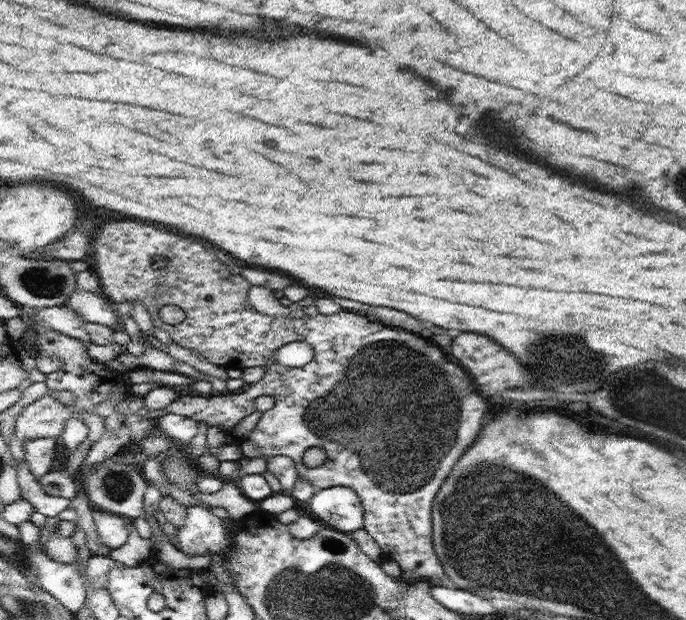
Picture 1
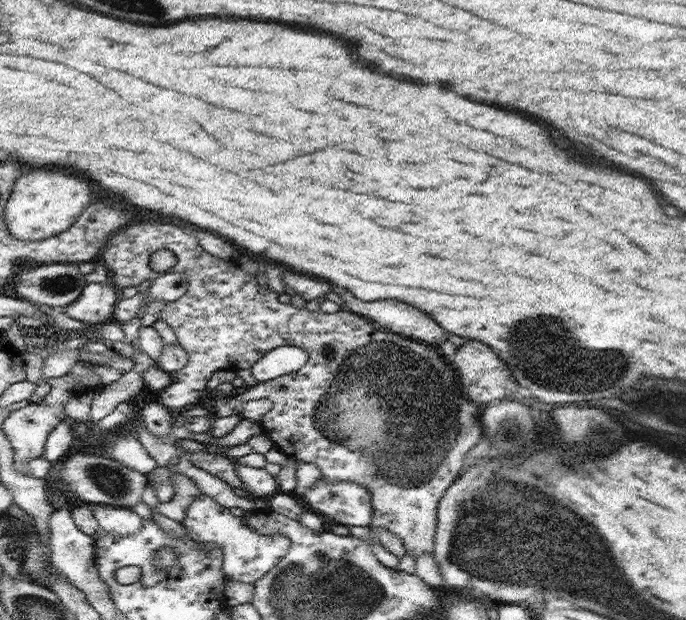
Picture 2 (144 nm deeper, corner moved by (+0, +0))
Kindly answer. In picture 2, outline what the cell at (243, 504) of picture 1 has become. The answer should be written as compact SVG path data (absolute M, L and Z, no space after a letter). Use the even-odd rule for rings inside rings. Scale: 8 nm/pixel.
M135 402L135 406L137 406L137 416L133 420L133 430L137 432L139 440L143 442L143 446L151 454L151 458L159 464L159 468L169 468L173 472L169 476L169 482L173 482L173 498L171 498L171 502L159 502L157 508L155 508L155 512L163 514L163 516L167 516L167 518L171 518L171 520L175 520L175 522L181 524L183 518L185 518L187 508L191 506L191 502L195 498L199 498L201 492L199 492L199 488L189 478L185 478L185 476L181 476L181 474L175 472L175 464L179 460L177 458L179 450L175 448L173 438L169 438L169 436L155 438L149 432L147 422L143 420L143 406L145 404Z

